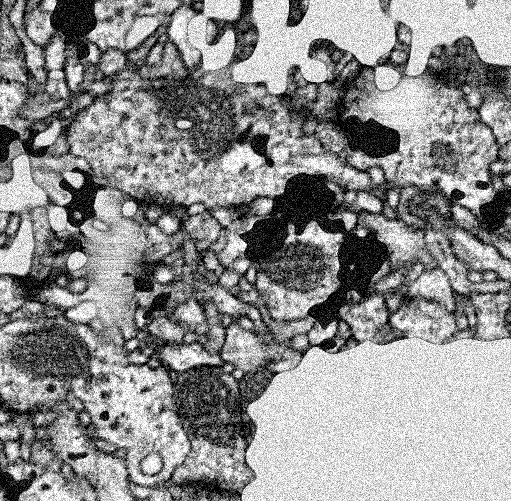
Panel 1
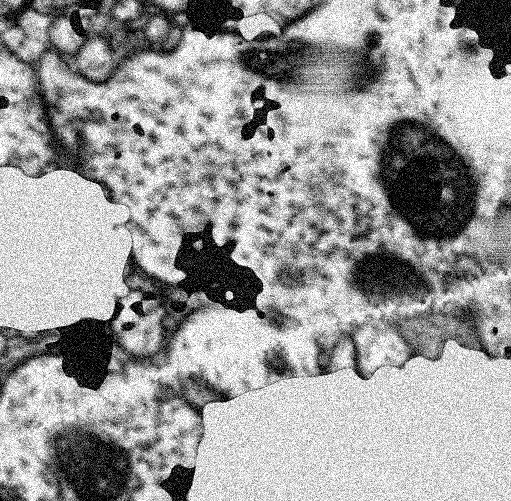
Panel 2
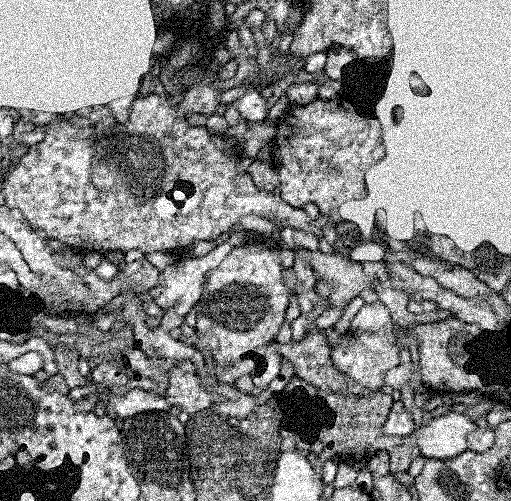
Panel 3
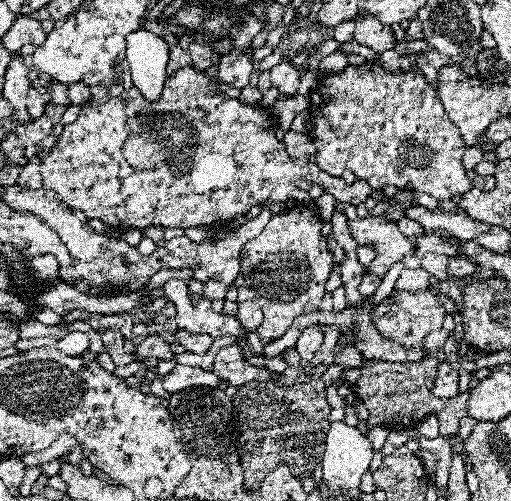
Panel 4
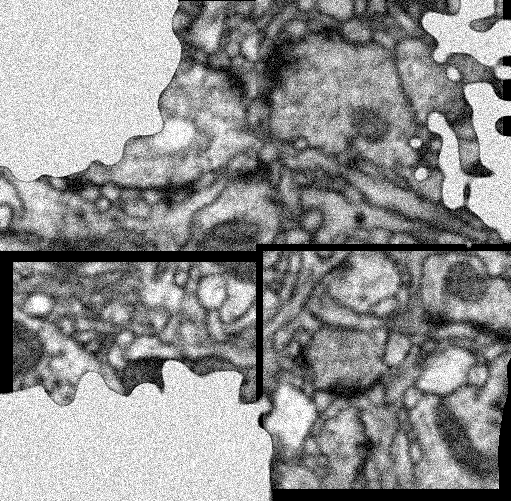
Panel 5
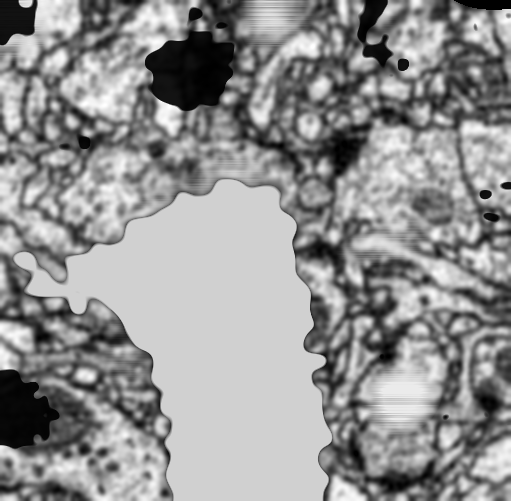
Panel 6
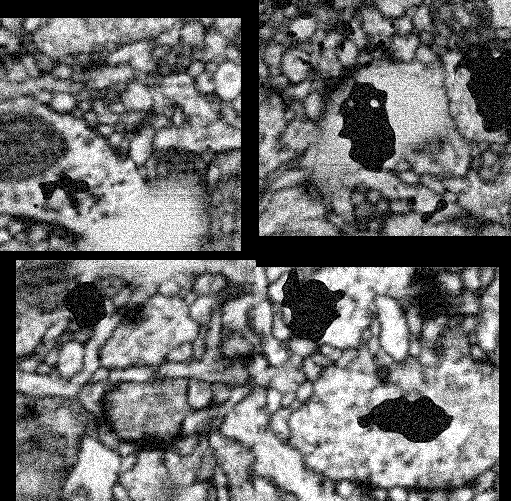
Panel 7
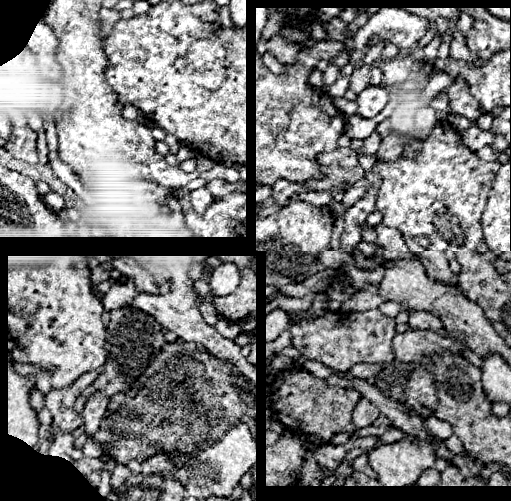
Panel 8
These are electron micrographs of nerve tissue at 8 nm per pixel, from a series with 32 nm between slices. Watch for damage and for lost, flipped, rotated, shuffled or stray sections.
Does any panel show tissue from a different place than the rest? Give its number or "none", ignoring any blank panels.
2

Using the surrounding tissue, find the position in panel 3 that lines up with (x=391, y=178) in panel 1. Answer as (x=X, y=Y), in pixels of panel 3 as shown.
(x=326, y=213)

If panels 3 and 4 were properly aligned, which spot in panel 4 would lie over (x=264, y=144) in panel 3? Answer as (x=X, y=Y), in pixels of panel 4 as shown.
(x=296, y=114)

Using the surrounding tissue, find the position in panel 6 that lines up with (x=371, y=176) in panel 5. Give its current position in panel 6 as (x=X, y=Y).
(x=434, y=258)

